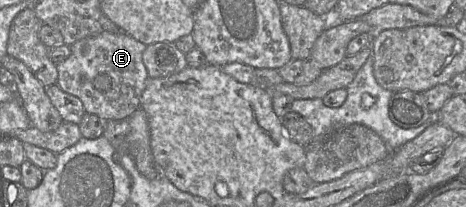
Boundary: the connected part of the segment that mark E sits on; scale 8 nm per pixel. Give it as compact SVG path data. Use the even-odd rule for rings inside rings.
M123 31L102 32L80 39L69 46L70 56L57 64L56 84L64 92L78 97L86 113L95 114L105 121L126 119L140 107L141 96L149 79L142 60L146 46ZM99 74L111 78L112 88L109 91L102 92L94 87L93 80Z

